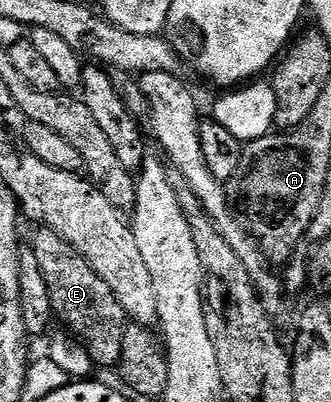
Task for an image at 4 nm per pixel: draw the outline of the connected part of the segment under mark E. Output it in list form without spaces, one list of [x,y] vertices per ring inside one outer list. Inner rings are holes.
[[[39,226],[32,240],[36,253],[36,261],[40,264],[40,273],[48,285],[48,301],[52,301],[54,319],[62,322],[67,332],[85,347],[88,357],[94,362],[95,368],[117,368],[122,362],[122,346],[128,320],[124,309],[120,309],[120,301],[116,301],[116,293],[108,289],[104,281],[54,231]]]

